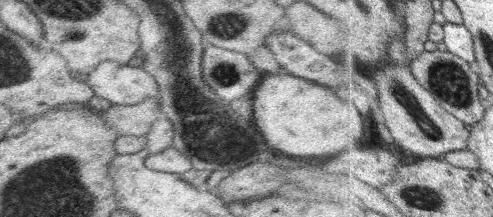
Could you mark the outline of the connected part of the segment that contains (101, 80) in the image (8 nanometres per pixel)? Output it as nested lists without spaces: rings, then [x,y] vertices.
[[[112,60],[98,63],[85,81],[98,97],[112,105],[133,106],[144,99],[160,100],[158,82],[143,67],[120,65]]]

